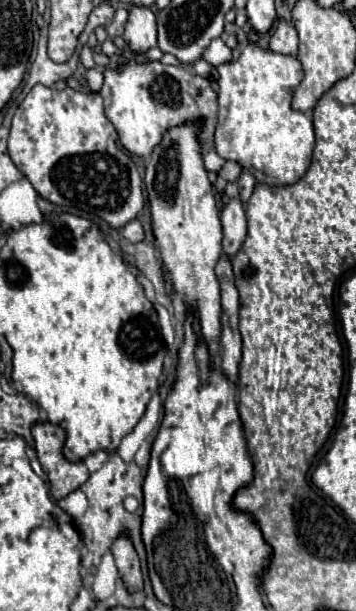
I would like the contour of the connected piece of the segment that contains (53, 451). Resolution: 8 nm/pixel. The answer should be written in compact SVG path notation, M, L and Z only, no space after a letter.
M39 421L33 427L33 437L35 437L37 459L43 471L47 473L53 499L69 495L73 489L77 489L89 479L89 471L83 461L69 463L63 457L63 443L65 443L63 427Z

